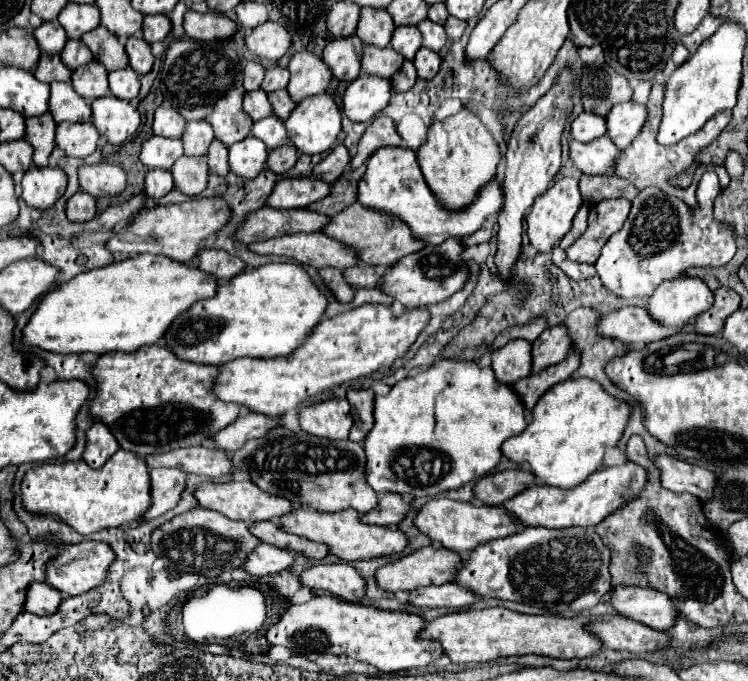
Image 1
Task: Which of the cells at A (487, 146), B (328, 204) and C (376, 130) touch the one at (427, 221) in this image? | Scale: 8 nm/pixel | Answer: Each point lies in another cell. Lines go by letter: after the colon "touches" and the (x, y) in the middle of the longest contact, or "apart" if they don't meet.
A: touches (437, 195)
B: touches (358, 182)
C: touches (379, 149)

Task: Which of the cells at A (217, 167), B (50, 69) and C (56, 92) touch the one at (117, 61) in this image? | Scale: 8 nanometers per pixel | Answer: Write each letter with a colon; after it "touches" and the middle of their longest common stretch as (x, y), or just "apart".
A: apart
B: apart
C: apart

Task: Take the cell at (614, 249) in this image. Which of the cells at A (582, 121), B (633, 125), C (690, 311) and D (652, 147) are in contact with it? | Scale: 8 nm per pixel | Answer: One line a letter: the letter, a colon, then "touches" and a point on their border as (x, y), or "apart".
A: apart
B: apart
C: touches (664, 280)
D: touches (655, 186)

